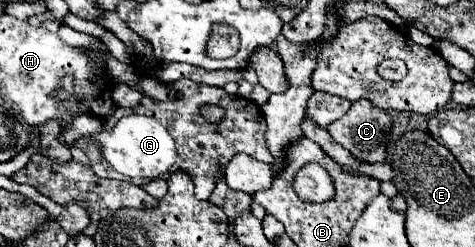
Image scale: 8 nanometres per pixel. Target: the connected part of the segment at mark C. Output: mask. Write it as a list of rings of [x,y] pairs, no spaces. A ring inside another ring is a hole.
[[[356,100],[356,102],[352,102],[350,110],[342,118],[334,120],[328,126],[328,132],[338,144],[342,144],[346,150],[350,150],[356,158],[362,158],[364,162],[370,162],[370,164],[384,162],[386,160],[388,134],[392,132],[392,118],[390,118],[388,112],[374,106],[372,102]]]

